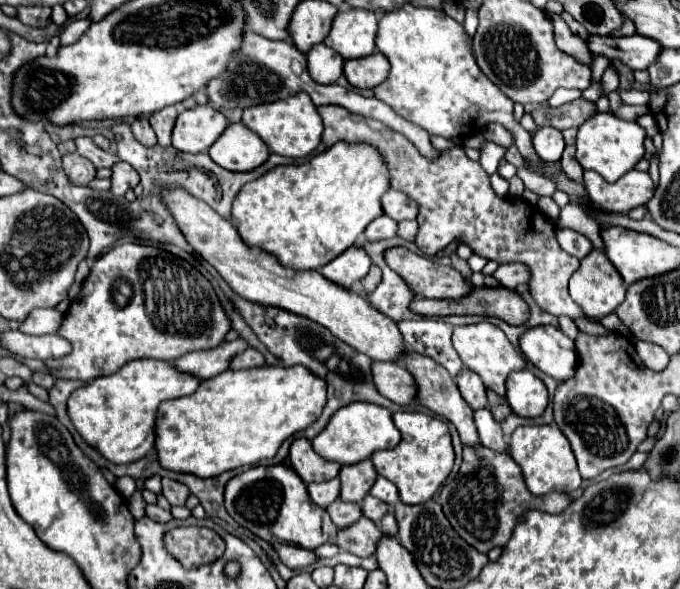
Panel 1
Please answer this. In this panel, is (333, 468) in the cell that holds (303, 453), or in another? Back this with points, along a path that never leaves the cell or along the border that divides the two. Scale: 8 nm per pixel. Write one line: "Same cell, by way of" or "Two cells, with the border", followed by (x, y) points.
Same cell, by way of (316, 467)

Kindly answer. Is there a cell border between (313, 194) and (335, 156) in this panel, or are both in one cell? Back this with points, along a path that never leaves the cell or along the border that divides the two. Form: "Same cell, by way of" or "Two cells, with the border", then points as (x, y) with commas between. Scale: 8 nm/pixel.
Same cell, by way of (327, 177)

